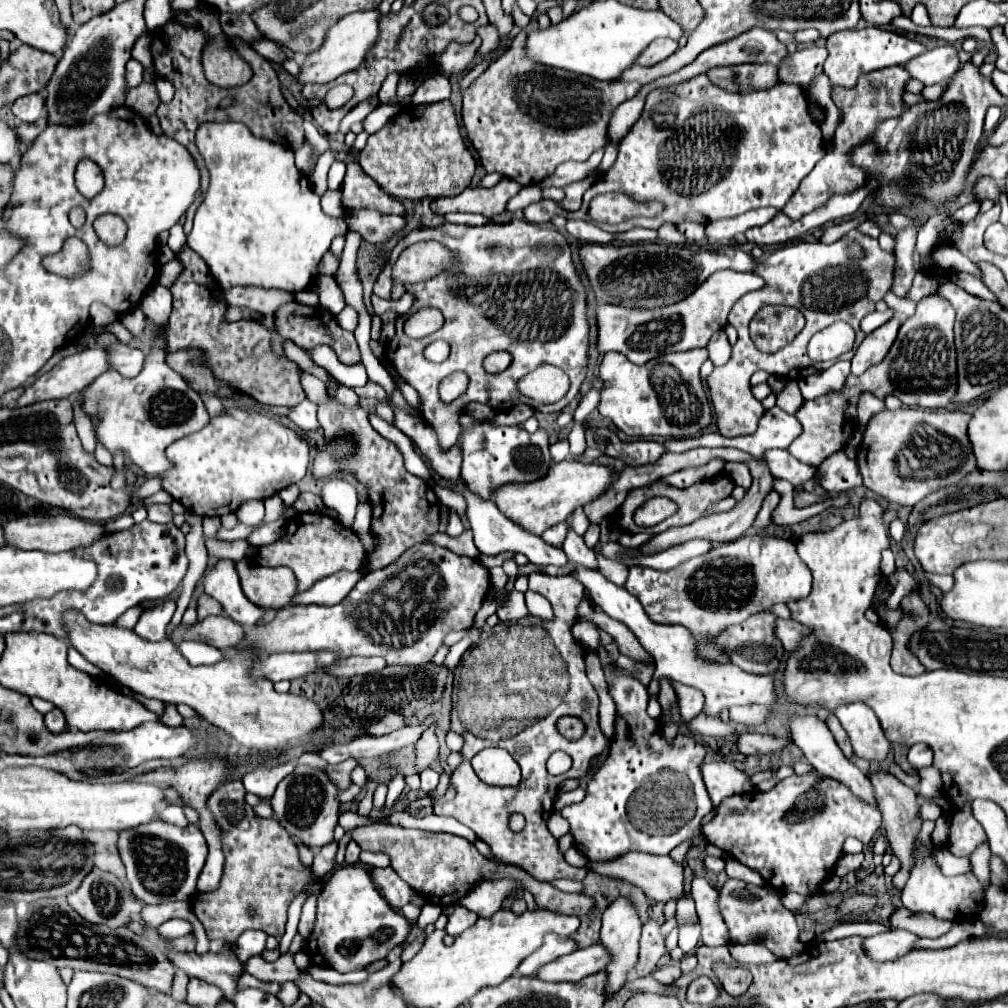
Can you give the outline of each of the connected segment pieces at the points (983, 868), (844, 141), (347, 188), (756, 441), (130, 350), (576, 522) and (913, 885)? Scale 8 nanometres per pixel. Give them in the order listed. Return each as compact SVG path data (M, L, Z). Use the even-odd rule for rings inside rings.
M989 842L979 844L973 854L969 856L971 862L971 872L981 880L981 882L989 882L989 858L991 858L991 850L989 850Z
M883 68L877 72L871 72L869 76L861 76L855 88L833 88L833 102L843 112L841 124L835 130L833 146L827 150L827 154L819 160L819 164L801 180L799 188L815 188L815 194L819 194L819 208L829 202L835 194L851 194L865 186L867 170L861 166L855 166L851 162L851 154L857 146L873 140L877 126L887 118L897 118L909 110L909 106L903 102L905 86L911 80L909 72L901 68Z
M357 162L347 164L347 174L341 186L341 204L345 212L357 210L377 210L381 214L399 214L407 216L407 210L401 200L381 192L377 182L369 178Z
M775 406L763 414L763 418L759 420L759 428L749 436L727 438L721 434L703 434L699 438L689 438L689 440L669 440L665 442L665 448L671 452L683 452L695 446L709 446L709 448L733 446L753 456L763 456L771 448L789 448L789 444L799 434L801 434L801 424L797 422L797 418Z
M115 344L111 356L111 368L121 372L125 378L137 376L145 366L145 354L129 344Z
M583 508L575 510L575 514L573 514L573 530L575 530L579 536L583 536L583 534L587 532L587 528L589 528L589 518L585 516Z
M924 821L921 832L917 834L915 850L913 850L915 862L911 866L911 876L903 888L903 894L901 894L903 906L913 910L913 912L933 914L937 918L951 920L951 922L959 920L959 918L967 918L967 916L977 916L983 910L983 906L981 906L981 900L983 900L981 884L971 872L951 876L951 878L941 874L941 868L939 868L939 864L935 860L935 852L933 852L933 840L931 840L933 828L935 828L935 822Z

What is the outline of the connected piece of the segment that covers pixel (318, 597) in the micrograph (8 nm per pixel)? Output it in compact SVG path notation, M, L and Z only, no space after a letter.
M337 572L333 576L327 576L327 578L319 580L317 584L313 584L309 590L299 592L293 598L293 604L301 604L301 606L307 606L307 604L325 604L325 606L337 604L351 592L351 588L359 582L361 576L363 576L363 572Z

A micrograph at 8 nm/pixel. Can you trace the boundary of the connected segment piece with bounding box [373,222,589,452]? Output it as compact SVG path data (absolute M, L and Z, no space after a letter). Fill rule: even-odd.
M529 222L485 226L443 224L439 228L413 230L403 240L399 240L391 251L389 262L386 261L374 283L374 294L389 300L395 260L403 252L403 248L423 240L437 240L445 248L457 252L459 264L427 282L411 284L409 292L415 294L415 306L407 314L397 318L395 338L389 342L385 356L399 372L399 376L407 378L407 382L419 392L421 404L417 410L435 428L441 450L447 452L455 444L457 436L461 434L459 416L471 402L487 404L493 410L505 410L523 402L539 412L561 412L577 396L579 386L587 376L589 364L587 290L581 282L581 274L573 262L571 248L563 234L549 226L537 226ZM425 306L441 310L441 314L445 316L445 324L433 336L411 340L403 332L401 324L408 315ZM509 328L513 328L513 332L509 332ZM519 328L525 330L527 340L521 340L523 336ZM437 338L449 342L451 346L449 358L441 364L433 364L423 358L423 348ZM501 350L513 356L509 376L487 374L481 364L483 358L491 352ZM543 364L563 368L571 380L569 392L555 404L539 404L531 398L525 398L517 388L517 382L525 374ZM457 370L463 370L469 376L469 388L449 406L443 406L439 400L439 384L443 378Z

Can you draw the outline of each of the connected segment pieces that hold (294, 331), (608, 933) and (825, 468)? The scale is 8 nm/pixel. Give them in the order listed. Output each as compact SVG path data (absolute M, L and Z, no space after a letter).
M289 302L287 306L277 310L275 322L279 324L281 336L295 340L303 348L313 348L317 344L327 344L337 352L337 356L341 358L343 364L357 364L359 362L359 348L357 348L357 342L355 342L353 334L339 328L339 324L335 322L335 316L325 312L325 308L311 308L311 306L299 304L299 302Z
M619 896L615 898L609 908L603 912L603 926L601 926L601 944L605 948L609 948L609 954L613 956L613 964L607 968L609 974L609 986L607 986L607 996L617 992L625 980L627 974L633 970L635 962L637 962L637 952L639 952L639 938L641 938L641 918L639 912L633 908L631 900L627 896Z
M843 450L827 456L817 468L817 474L821 478L821 486L831 494L839 494L843 490L851 490L853 486L861 486L857 462L847 458Z

